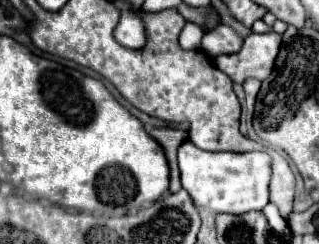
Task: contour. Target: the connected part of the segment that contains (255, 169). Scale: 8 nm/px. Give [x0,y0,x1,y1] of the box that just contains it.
[178,141,272,213]

